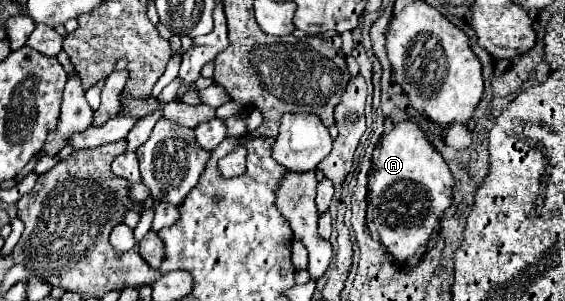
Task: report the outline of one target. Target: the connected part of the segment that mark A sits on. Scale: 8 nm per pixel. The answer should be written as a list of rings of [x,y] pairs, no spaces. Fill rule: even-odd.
[[[411,120],[395,124],[381,142],[381,148],[373,154],[369,174],[369,216],[377,226],[381,244],[397,262],[407,262],[431,240],[441,214],[451,206],[453,186],[455,180],[445,160],[429,144],[421,128]]]

